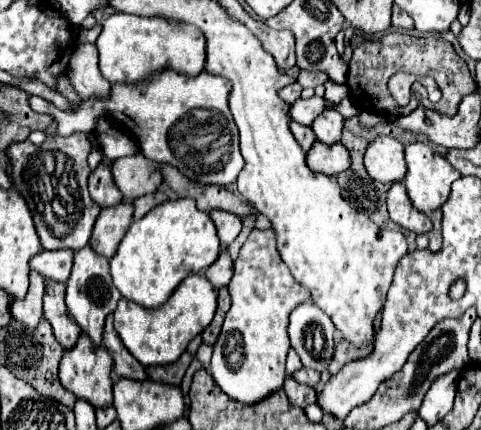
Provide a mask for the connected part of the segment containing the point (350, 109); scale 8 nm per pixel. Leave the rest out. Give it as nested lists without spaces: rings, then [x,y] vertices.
[[[344,98],[340,104],[332,104],[332,102],[326,102],[326,106],[328,108],[334,108],[334,110],[338,110],[344,118],[350,118],[350,116],[356,116],[360,110],[354,106],[354,102],[350,100],[350,98]]]

